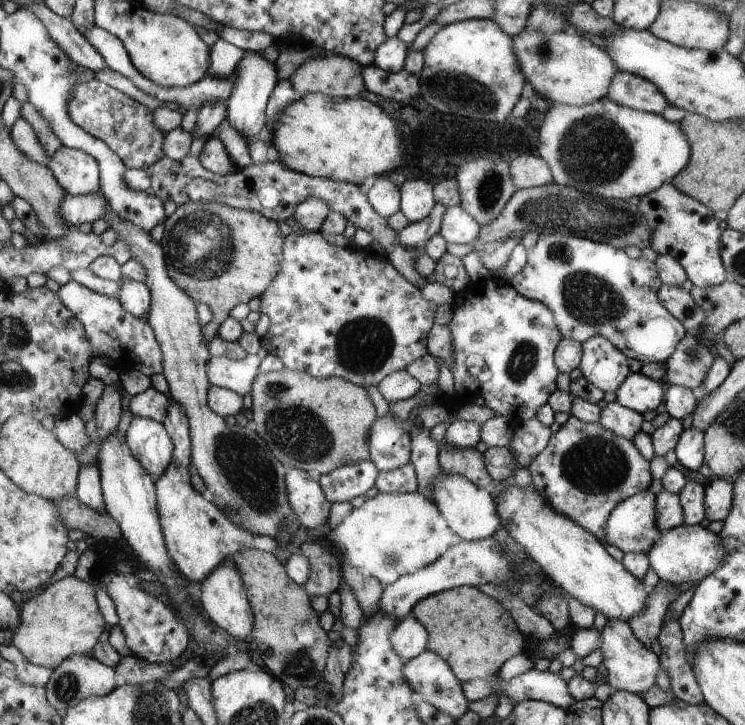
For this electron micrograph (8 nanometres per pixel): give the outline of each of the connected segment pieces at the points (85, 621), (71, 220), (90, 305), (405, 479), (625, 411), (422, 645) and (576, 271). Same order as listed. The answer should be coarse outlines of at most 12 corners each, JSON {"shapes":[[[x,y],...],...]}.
{"shapes":[[[76,574],[24,600],[12,644],[54,670],[104,632]],[[101,191],[67,194],[60,212],[77,229],[108,214]],[[72,280],[58,292],[96,358],[118,373],[162,374],[152,327],[119,298]],[[410,462],[396,470],[379,471],[379,493],[418,490],[418,473]],[[618,402],[608,403],[600,424],[633,441],[643,416]],[[414,612],[400,619],[391,636],[395,651],[409,661],[427,650],[428,630]],[[540,235],[509,283],[562,338],[670,359],[688,332],[654,261]]]}

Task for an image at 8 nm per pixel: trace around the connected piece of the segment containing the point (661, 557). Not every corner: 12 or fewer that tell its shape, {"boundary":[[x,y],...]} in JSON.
{"boundary":[[702,524],[663,531],[650,552],[659,580],[688,587],[728,552]]}

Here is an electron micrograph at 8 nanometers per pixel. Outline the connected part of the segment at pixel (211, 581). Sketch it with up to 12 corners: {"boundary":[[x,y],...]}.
{"boundary":[[230,556],[199,598],[206,616],[251,643],[255,617],[243,574]]}

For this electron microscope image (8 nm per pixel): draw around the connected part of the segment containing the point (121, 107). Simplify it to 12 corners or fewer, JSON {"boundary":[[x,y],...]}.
{"boundary":[[76,82],[71,119],[128,169],[165,156],[154,109],[106,82]]}

